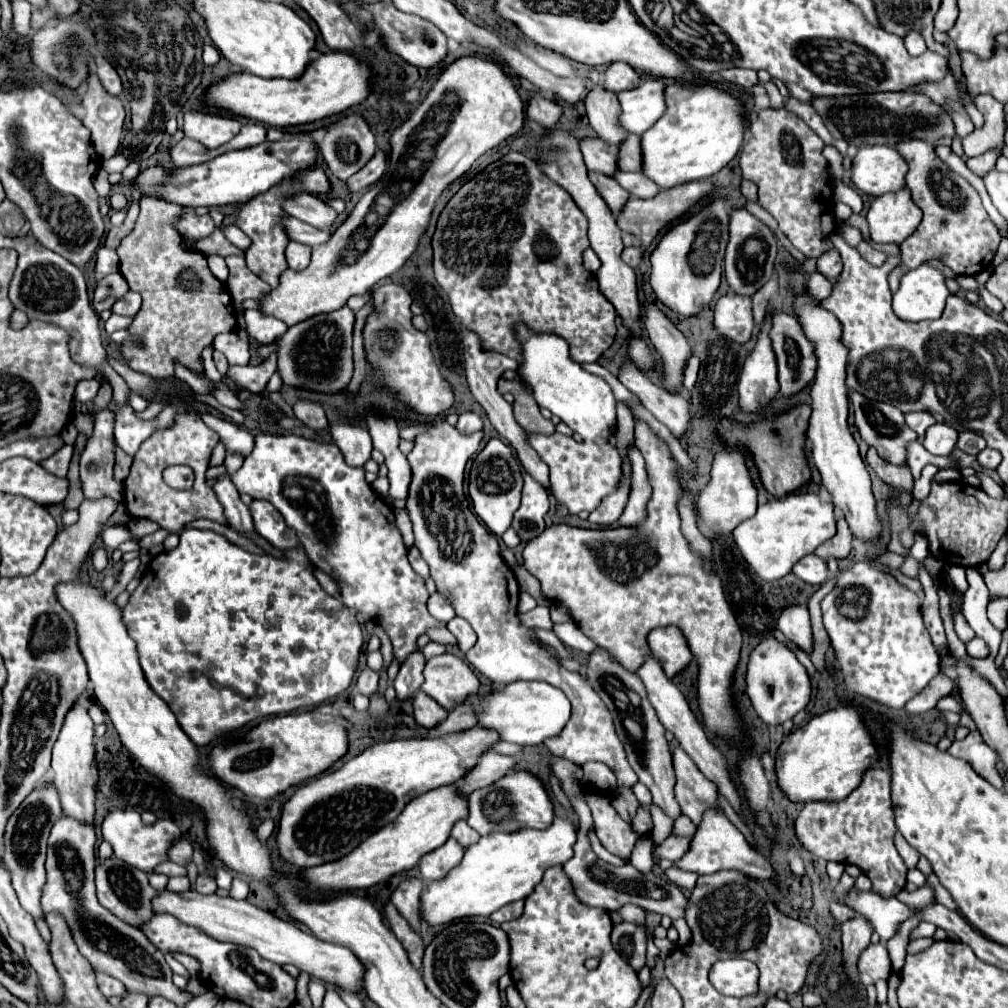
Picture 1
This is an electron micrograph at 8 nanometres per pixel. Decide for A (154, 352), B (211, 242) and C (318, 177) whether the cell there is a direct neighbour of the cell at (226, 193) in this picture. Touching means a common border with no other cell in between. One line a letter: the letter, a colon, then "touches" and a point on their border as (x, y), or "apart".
A: touches (164, 200)
B: apart
C: touches (277, 184)

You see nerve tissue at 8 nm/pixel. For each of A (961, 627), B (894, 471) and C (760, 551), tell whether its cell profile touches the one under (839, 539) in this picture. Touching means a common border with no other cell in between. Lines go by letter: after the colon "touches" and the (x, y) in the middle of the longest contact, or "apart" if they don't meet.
A: apart
B: apart
C: touches (830, 537)

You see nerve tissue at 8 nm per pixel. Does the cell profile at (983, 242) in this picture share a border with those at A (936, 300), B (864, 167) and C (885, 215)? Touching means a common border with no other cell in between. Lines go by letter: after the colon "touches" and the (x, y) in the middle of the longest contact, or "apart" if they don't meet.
A: touches (917, 266)
B: touches (904, 162)
C: touches (920, 210)

